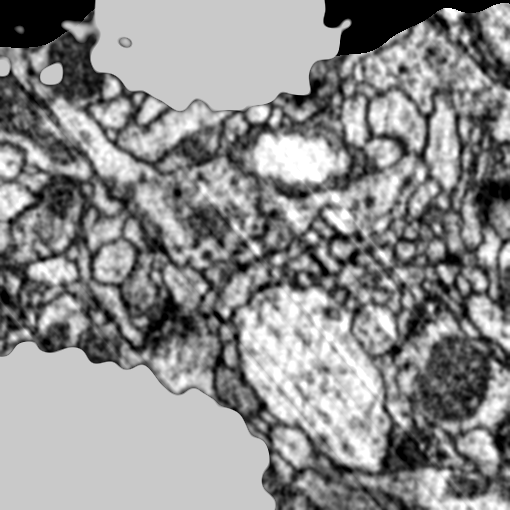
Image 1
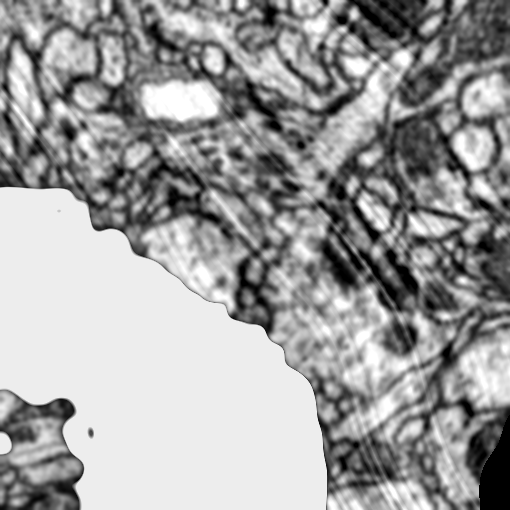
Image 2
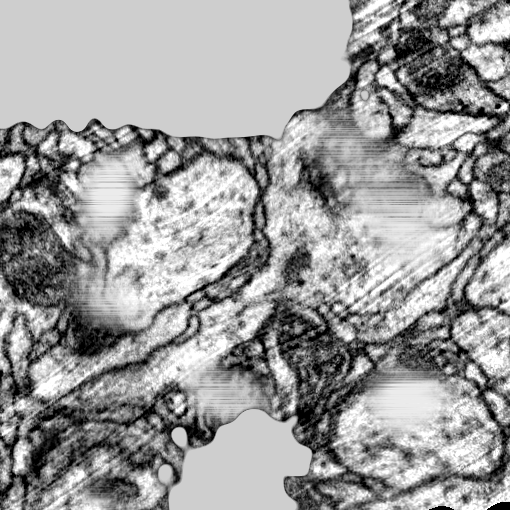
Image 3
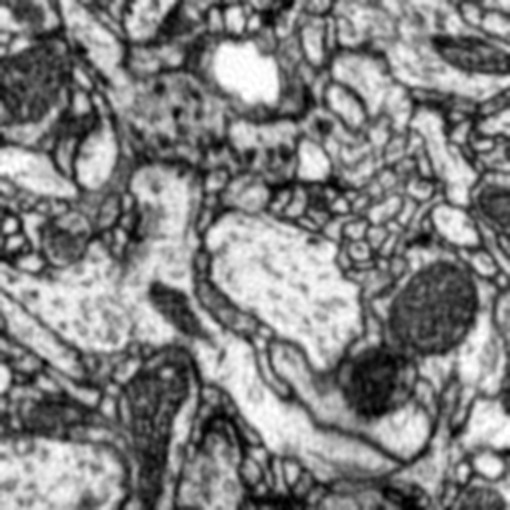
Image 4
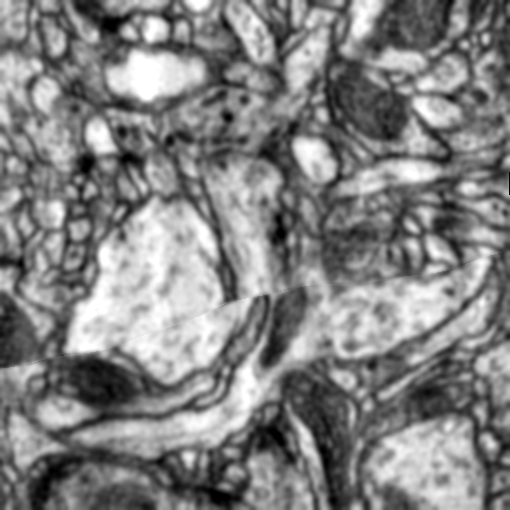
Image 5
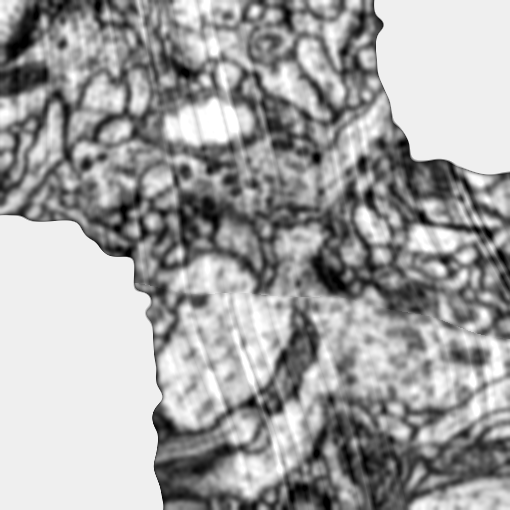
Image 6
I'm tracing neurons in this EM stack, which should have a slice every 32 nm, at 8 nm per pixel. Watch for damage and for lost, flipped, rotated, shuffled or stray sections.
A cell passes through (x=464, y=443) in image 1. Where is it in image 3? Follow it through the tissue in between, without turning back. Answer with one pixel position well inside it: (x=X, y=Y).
(x=18, y=344)

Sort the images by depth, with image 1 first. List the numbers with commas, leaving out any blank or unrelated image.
1, 2, 6, 3, 4, 5

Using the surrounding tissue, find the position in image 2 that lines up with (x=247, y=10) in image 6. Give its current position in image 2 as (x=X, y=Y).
(x=236, y=0)

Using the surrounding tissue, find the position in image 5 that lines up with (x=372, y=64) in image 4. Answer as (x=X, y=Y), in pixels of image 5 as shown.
(x=3, y=52)

